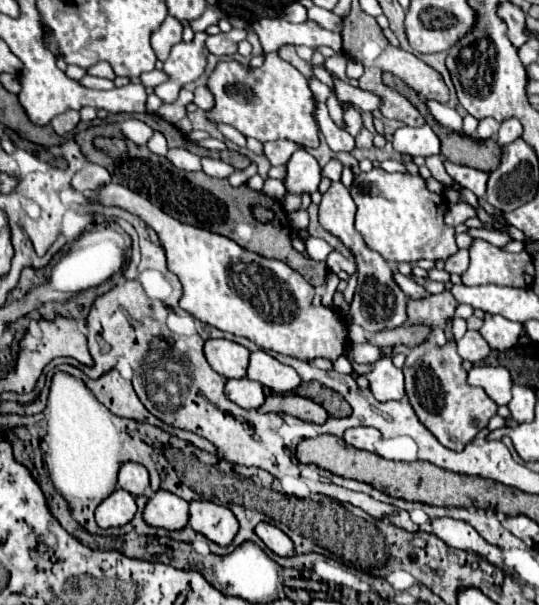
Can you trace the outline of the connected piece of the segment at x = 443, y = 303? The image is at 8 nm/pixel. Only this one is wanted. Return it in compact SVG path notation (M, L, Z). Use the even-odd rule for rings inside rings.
M446 290L442 294L432 294L426 300L412 300L408 304L408 320L412 324L424 322L424 324L434 324L446 332L446 336L452 336L452 328L446 324L446 318L454 316L456 310L456 298Z

